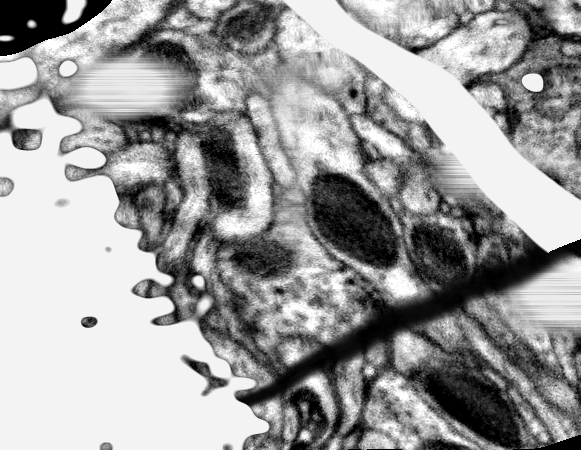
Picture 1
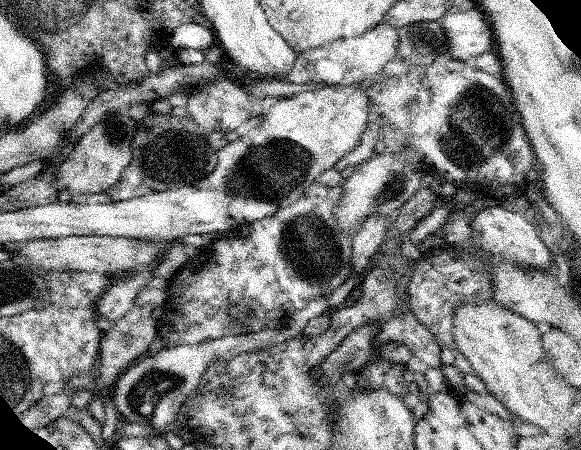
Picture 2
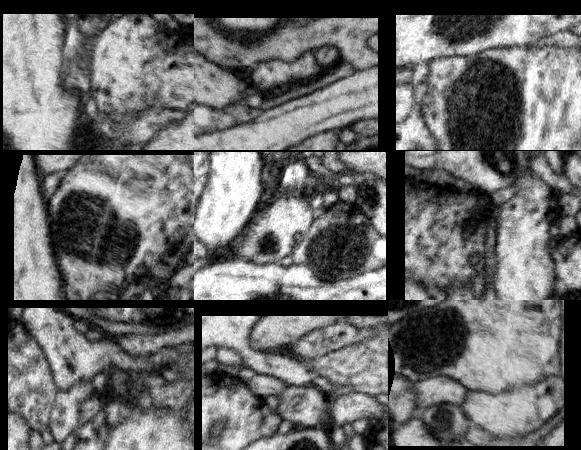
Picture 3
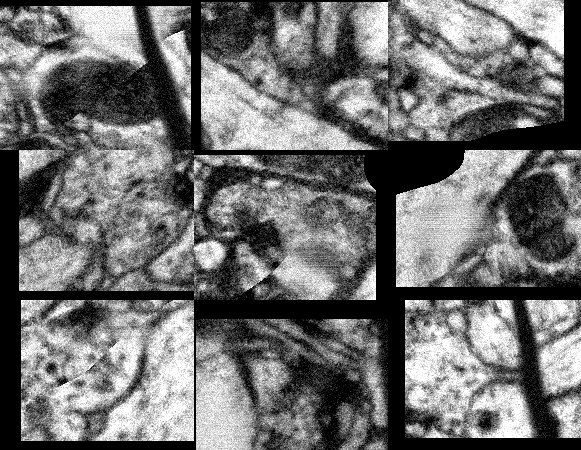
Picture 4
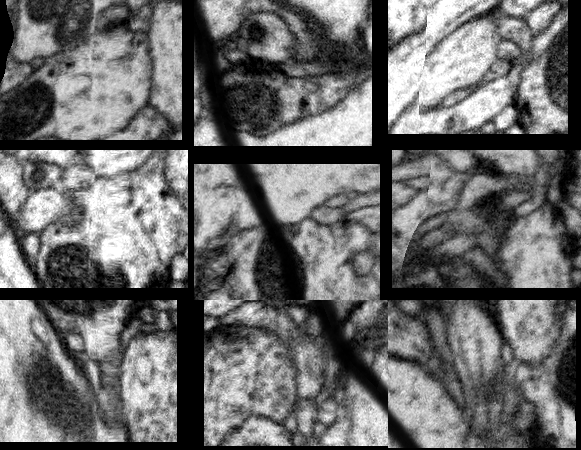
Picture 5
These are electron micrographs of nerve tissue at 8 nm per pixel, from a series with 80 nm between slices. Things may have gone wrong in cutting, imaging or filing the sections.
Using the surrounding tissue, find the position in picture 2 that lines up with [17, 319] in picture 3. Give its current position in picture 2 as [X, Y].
[413, 251]

